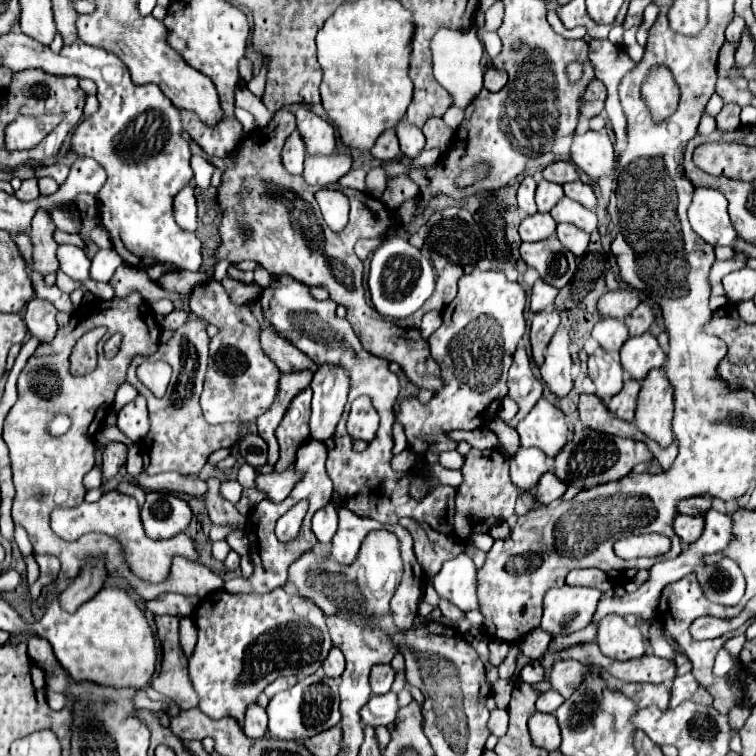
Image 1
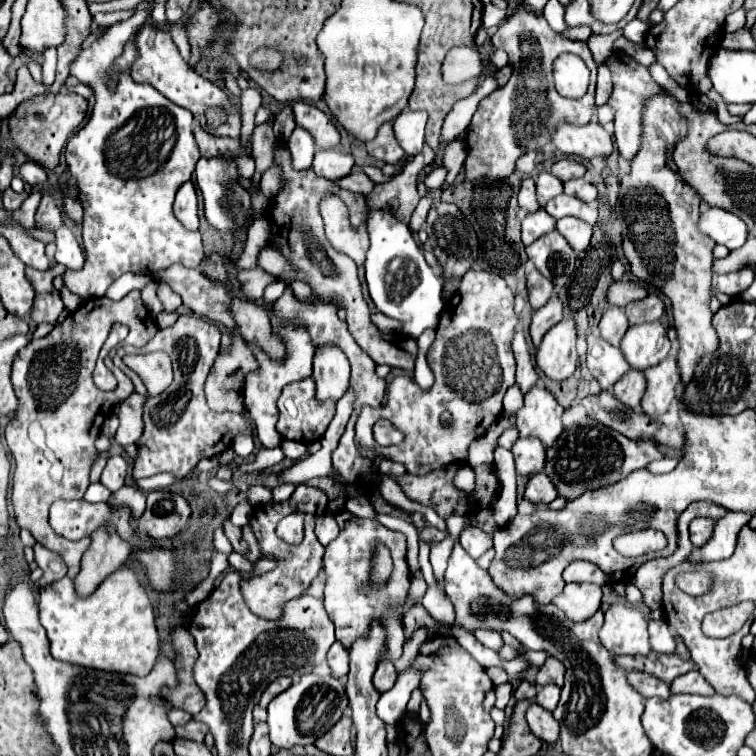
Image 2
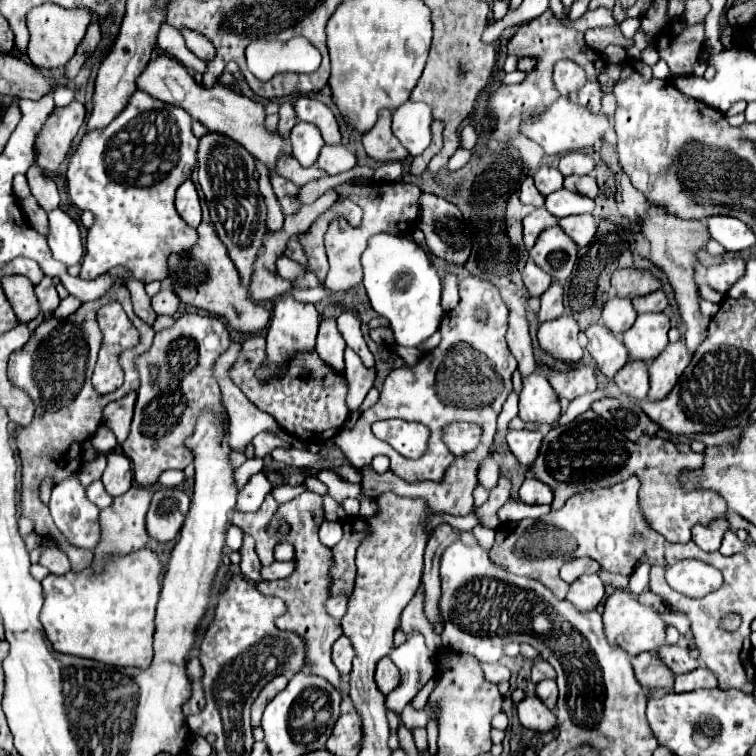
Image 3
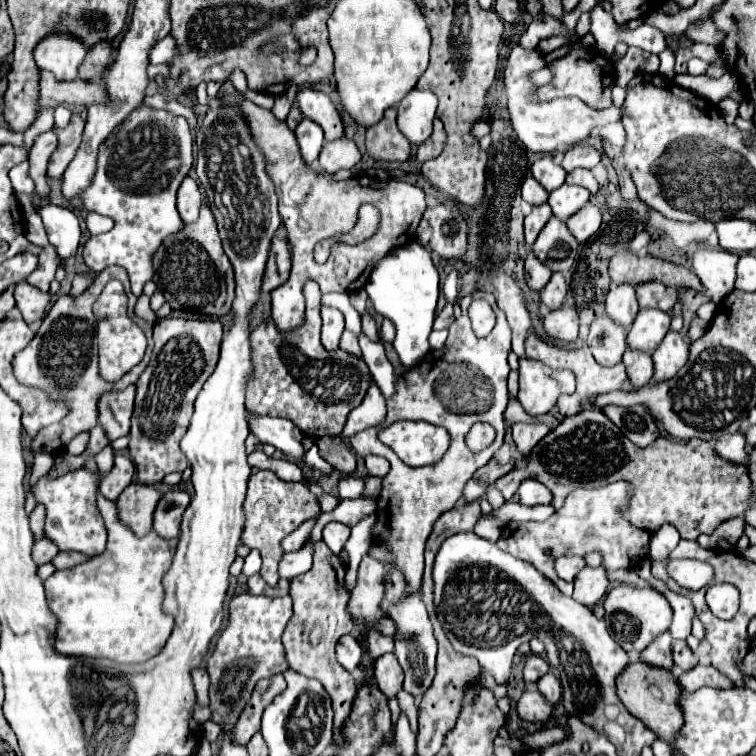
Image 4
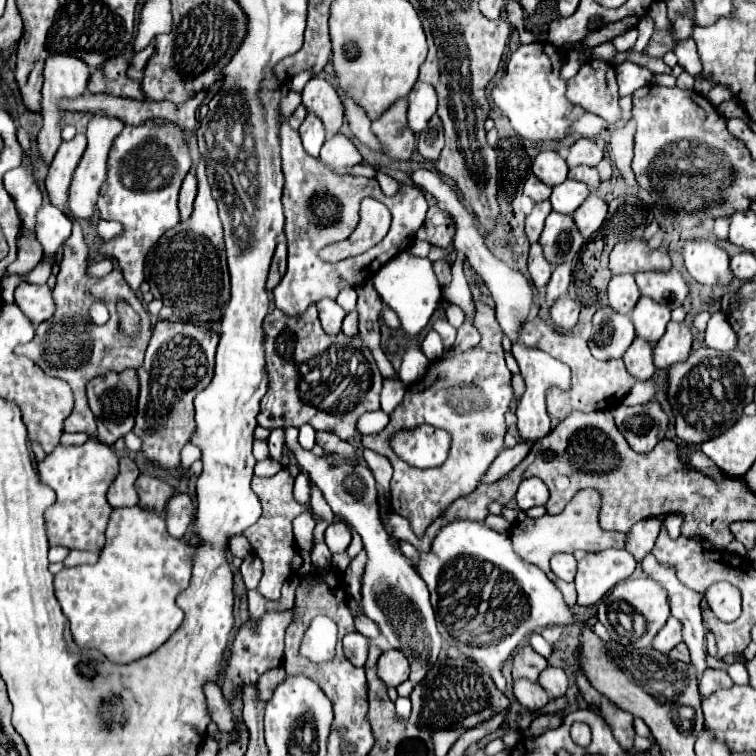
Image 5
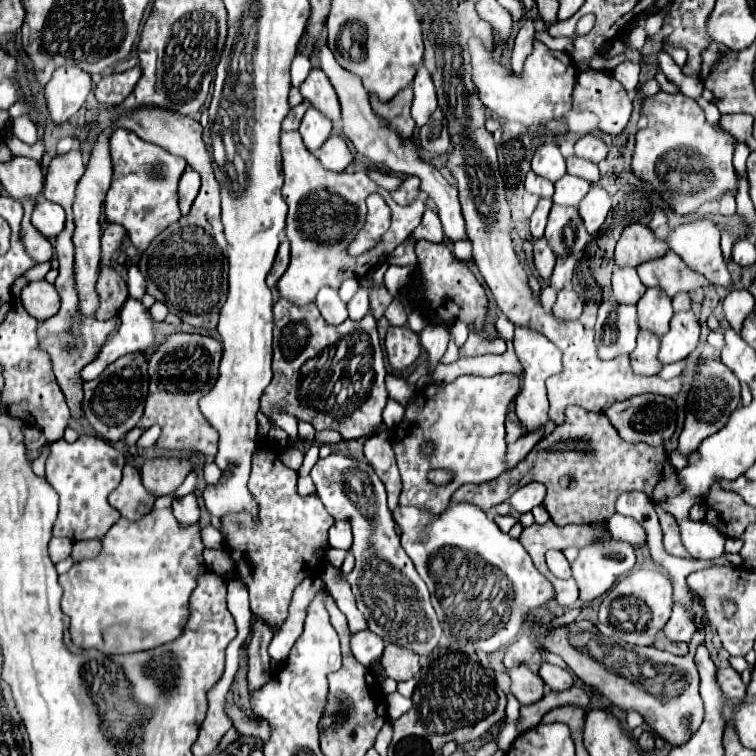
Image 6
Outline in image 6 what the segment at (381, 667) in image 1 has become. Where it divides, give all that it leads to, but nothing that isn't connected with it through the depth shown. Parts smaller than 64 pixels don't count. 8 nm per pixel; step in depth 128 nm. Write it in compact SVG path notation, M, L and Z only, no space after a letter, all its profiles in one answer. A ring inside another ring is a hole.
M388 644L380 658L384 674L396 682L410 680L420 670L420 658L412 656L412 652L404 648L396 648L396 644Z

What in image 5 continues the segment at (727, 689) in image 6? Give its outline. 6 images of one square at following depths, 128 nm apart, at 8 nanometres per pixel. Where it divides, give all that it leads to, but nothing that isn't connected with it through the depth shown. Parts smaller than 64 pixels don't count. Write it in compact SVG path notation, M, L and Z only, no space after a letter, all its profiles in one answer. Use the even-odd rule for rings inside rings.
M706 668L704 674L698 678L698 690L700 690L700 694L710 694L710 692L716 692L720 688L730 688L730 686L732 686L732 680L722 670Z

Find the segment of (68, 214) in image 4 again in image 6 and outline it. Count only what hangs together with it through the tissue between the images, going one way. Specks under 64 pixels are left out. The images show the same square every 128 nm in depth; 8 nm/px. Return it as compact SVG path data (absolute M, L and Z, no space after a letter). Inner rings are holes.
M48 200L36 202L32 212L32 224L44 238L56 238L64 228L64 210Z

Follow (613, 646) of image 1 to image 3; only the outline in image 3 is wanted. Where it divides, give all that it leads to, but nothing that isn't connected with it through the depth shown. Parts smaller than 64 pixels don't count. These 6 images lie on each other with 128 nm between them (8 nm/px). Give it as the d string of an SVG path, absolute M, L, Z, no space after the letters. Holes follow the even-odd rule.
M616 590L612 596L608 596L604 604L604 634L610 646L620 648L632 656L654 652L664 644L664 630L666 624L662 622L660 614L652 606L640 604L636 596L632 596L628 590Z

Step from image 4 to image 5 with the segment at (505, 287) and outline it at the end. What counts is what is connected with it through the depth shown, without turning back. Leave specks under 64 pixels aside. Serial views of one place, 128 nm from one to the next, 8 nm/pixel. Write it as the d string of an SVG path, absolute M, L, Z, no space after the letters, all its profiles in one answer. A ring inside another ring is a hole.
M414 170L414 184L418 188L424 188L426 192L430 192L438 202L444 204L444 208L454 216L456 220L456 236L454 236L454 248L456 250L462 250L468 258L468 262L472 264L472 268L476 270L476 274L486 282L494 302L496 302L496 318L504 330L504 334L512 340L512 344L518 342L518 330L522 328L522 324L526 322L528 318L528 312L530 312L530 306L532 306L532 288L528 284L528 280L514 268L506 266L502 260L498 260L484 244L484 238L480 236L478 228L476 228L476 222L474 218L466 212L466 208L460 204L456 192L442 182L442 178L436 174L436 172L430 172L430 170Z

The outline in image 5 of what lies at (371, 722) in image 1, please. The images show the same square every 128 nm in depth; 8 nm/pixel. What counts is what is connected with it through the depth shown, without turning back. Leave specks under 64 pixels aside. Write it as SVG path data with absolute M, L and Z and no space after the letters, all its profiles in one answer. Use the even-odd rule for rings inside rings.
M284 428L284 448L298 462L298 466L310 476L310 480L322 490L332 512L340 518L346 518L362 536L364 550L368 552L368 562L362 576L362 604L364 614L372 618L382 634L388 638L394 650L400 650L410 662L410 682L418 684L424 680L428 670L438 660L442 636L436 628L436 618L432 604L428 600L428 588L418 572L410 566L408 558L402 552L396 552L390 544L390 536L380 522L378 500L376 500L376 482L368 466L358 462L344 462L340 466L330 464L326 458L314 456L310 450L304 450L298 444L298 428Z

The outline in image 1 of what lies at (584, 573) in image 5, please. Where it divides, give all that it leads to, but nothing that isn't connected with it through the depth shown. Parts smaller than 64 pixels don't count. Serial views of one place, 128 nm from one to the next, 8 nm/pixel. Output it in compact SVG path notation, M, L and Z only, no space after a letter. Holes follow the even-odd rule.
M562 586L548 590L544 596L544 614L540 628L552 636L572 634L586 628L592 622L600 596L602 594L596 588Z

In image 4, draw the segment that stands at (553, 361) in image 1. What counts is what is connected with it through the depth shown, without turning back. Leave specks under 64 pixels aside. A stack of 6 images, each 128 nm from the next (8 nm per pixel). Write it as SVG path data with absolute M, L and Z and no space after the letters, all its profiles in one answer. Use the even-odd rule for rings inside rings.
M570 306L548 312L544 316L544 332L550 338L574 342L578 338L578 312Z

